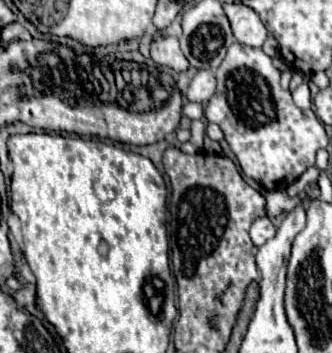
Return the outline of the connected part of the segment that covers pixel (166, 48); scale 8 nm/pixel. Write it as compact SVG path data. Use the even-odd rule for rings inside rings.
M176 37L152 39L150 41L150 57L158 65L166 65L166 67L172 67L176 71L186 71L190 67L188 59L180 51L180 45L178 45L178 39Z

